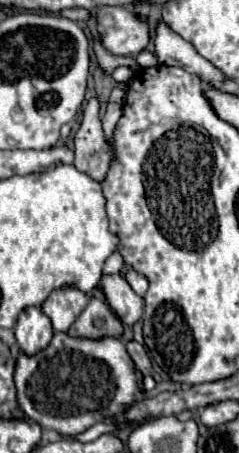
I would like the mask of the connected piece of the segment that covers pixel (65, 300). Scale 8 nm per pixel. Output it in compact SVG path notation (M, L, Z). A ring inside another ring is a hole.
M62 286L46 298L42 308L48 314L48 318L52 320L54 330L66 332L72 326L72 322L76 320L76 316L86 308L88 300L90 296L82 292L78 286Z

